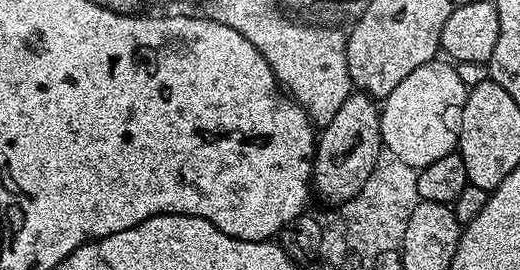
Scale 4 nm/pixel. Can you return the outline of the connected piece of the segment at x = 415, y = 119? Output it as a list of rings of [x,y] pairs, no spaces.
[[[433,60],[410,72],[406,79],[385,98],[380,108],[381,145],[397,155],[408,166],[419,170],[442,156],[455,151],[459,145],[462,108],[465,107],[468,87],[460,78],[457,67],[449,61]]]

